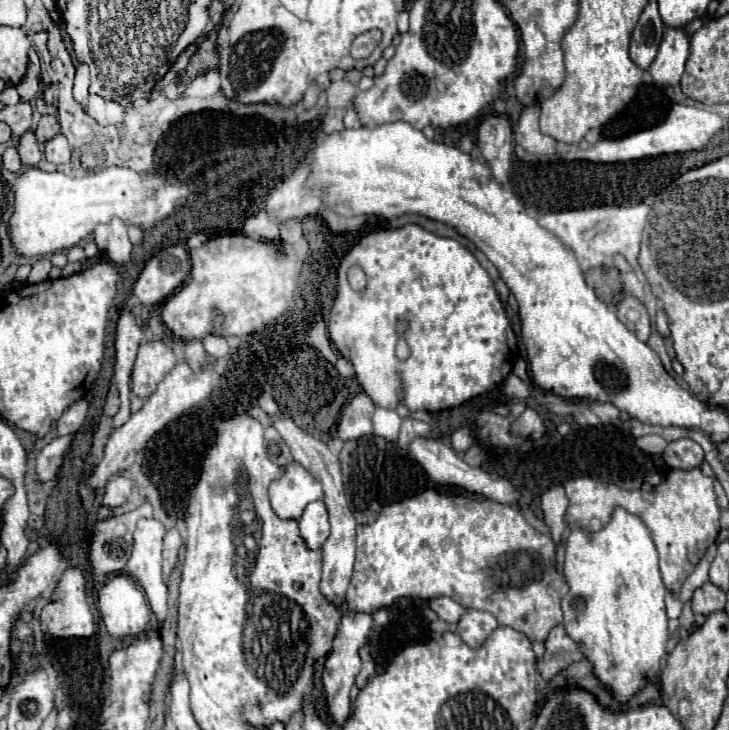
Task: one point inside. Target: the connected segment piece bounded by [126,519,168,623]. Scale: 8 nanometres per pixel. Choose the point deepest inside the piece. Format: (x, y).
(145, 565)

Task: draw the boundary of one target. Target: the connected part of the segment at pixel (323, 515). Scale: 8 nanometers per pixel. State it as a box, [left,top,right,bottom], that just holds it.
[298,501,330,549]

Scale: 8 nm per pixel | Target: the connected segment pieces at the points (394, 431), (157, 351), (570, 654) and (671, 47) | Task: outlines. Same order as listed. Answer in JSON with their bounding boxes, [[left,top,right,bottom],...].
[[374,407,402,441],[130,341,176,399],[536,625,582,681],[648,29,690,87]]

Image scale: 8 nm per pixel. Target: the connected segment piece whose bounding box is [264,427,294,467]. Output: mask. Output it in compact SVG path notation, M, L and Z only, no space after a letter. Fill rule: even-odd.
M268 427L264 437L266 437L266 447L268 447L270 461L274 461L278 467L286 467L286 465L290 465L294 461L292 455L290 455L288 445L284 443L284 439L280 437L280 433L274 427Z

